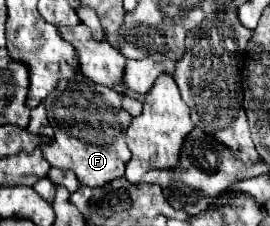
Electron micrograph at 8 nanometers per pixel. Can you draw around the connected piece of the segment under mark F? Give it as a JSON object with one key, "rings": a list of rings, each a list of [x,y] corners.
{"rings":[[[76,73],[72,79],[60,79],[56,89],[44,99],[48,121],[54,129],[54,139],[50,145],[42,145],[42,153],[52,167],[74,171],[78,181],[88,187],[106,185],[123,177],[131,152],[126,145],[126,129],[132,115],[122,107],[112,107],[110,103],[122,103],[122,93],[104,87],[84,73]]]}

